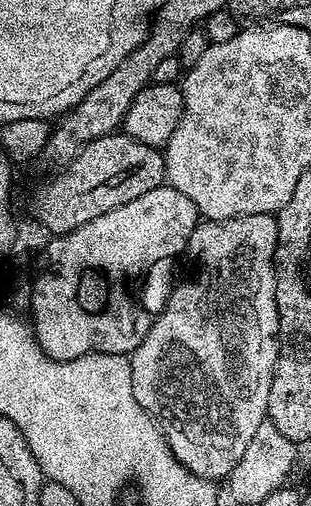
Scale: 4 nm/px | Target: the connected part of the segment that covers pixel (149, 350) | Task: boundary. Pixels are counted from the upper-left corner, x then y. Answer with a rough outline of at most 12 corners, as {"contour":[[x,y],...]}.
{"contour":[[273,213],[203,220],[129,354],[136,403],[217,482],[267,420]]}

